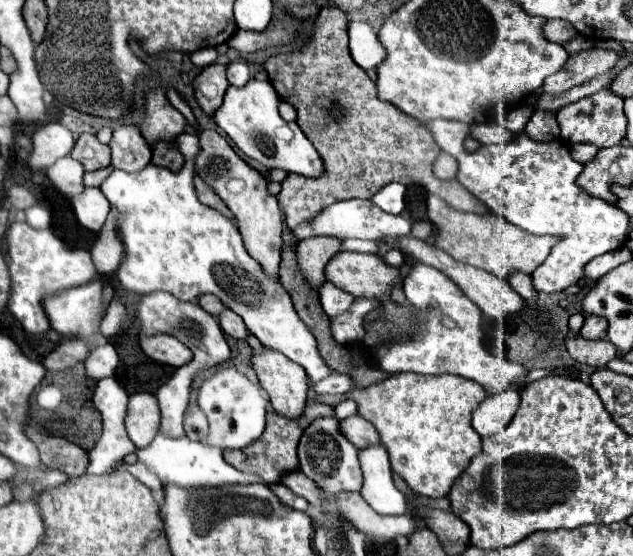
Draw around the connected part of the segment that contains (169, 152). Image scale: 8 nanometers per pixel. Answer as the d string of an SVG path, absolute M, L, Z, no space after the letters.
M158 142L152 150L152 164L172 168L172 172L178 172L184 164L182 154L176 150L174 142Z

